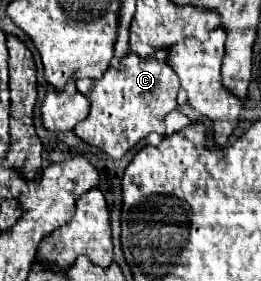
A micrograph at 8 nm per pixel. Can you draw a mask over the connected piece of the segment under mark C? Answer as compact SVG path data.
M128 53L114 63L102 79L78 79L76 87L90 99L90 115L74 127L74 133L86 143L106 151L112 159L120 159L140 139L152 131L164 135L164 117L176 109L180 79L166 59L140 57Z

